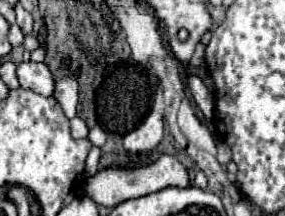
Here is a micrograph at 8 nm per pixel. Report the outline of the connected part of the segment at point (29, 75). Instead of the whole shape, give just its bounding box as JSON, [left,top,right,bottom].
[16,62,54,96]

